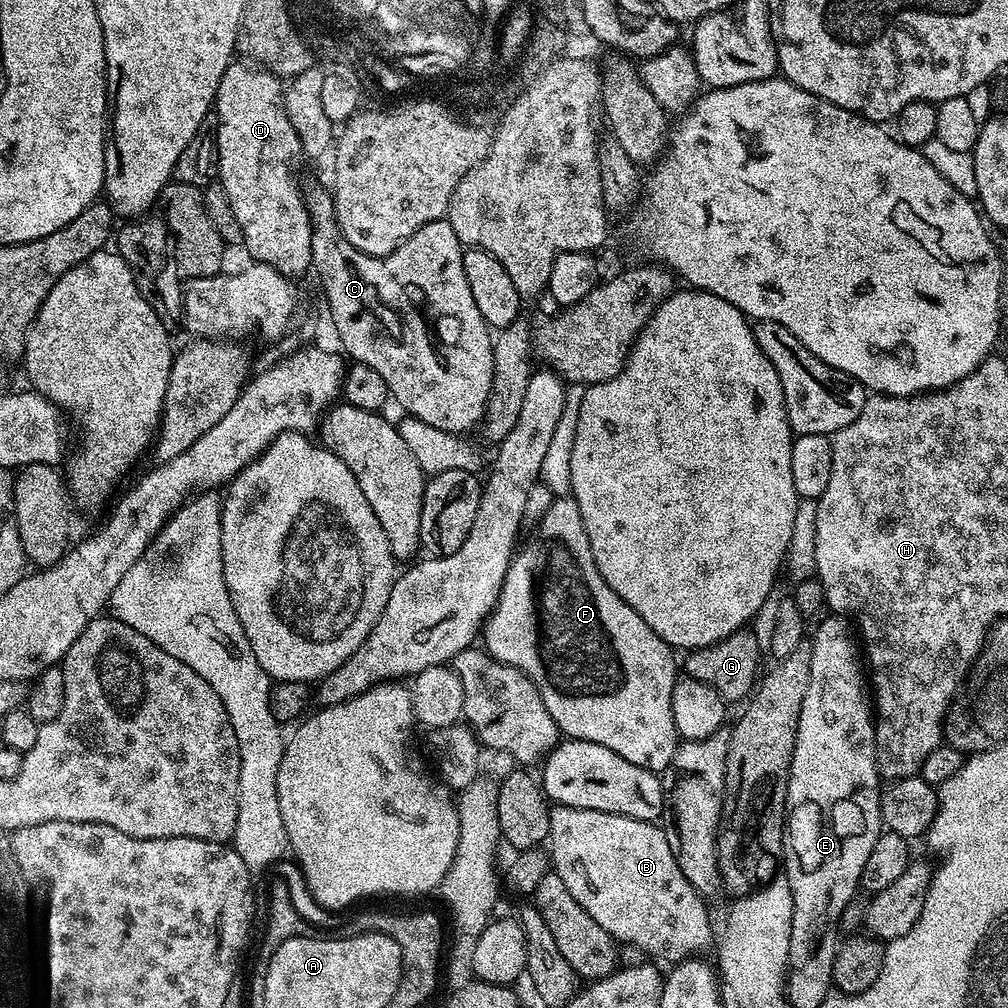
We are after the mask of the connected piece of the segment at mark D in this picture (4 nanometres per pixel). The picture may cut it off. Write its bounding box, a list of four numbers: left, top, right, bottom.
[214,62,312,278]

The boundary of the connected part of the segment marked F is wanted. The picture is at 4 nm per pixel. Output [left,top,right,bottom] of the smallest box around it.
[483,498,678,773]

